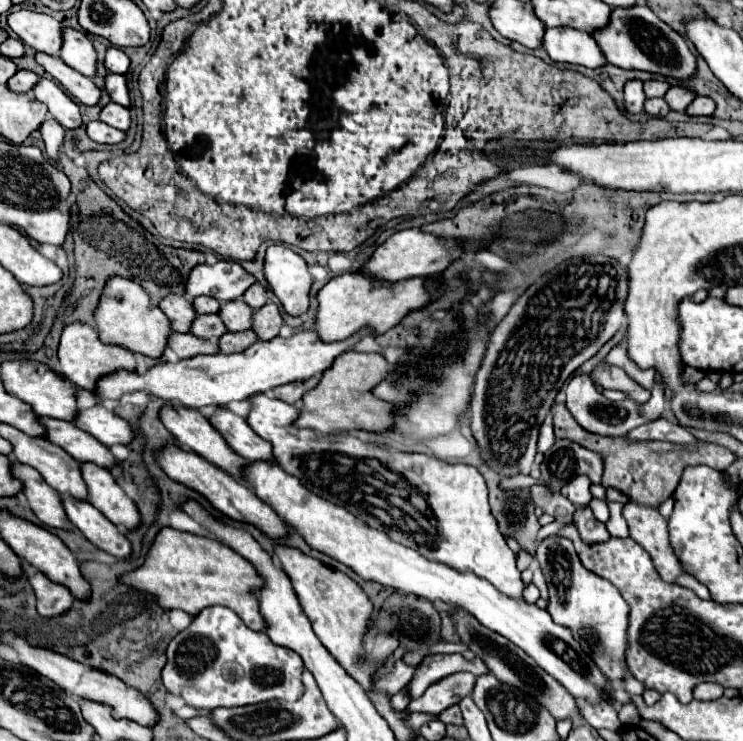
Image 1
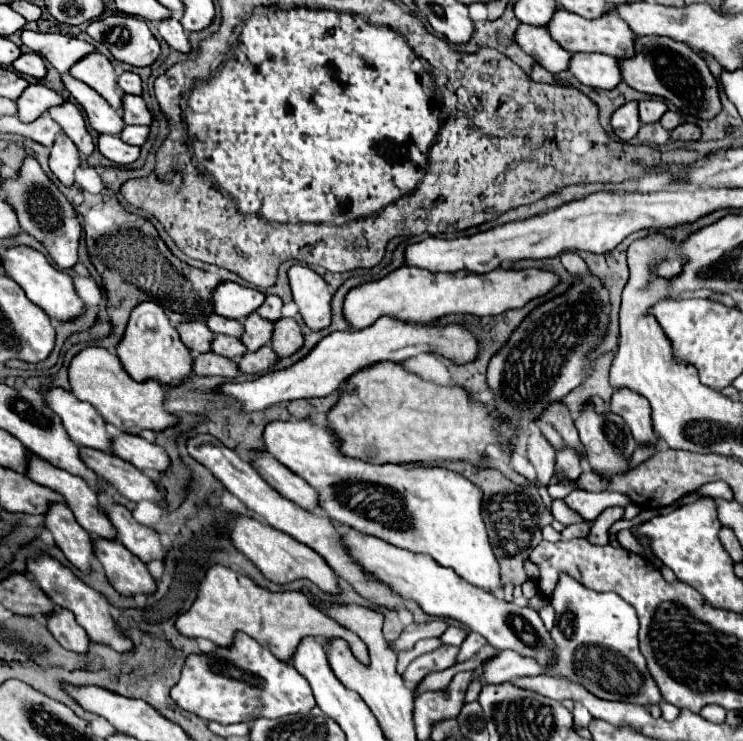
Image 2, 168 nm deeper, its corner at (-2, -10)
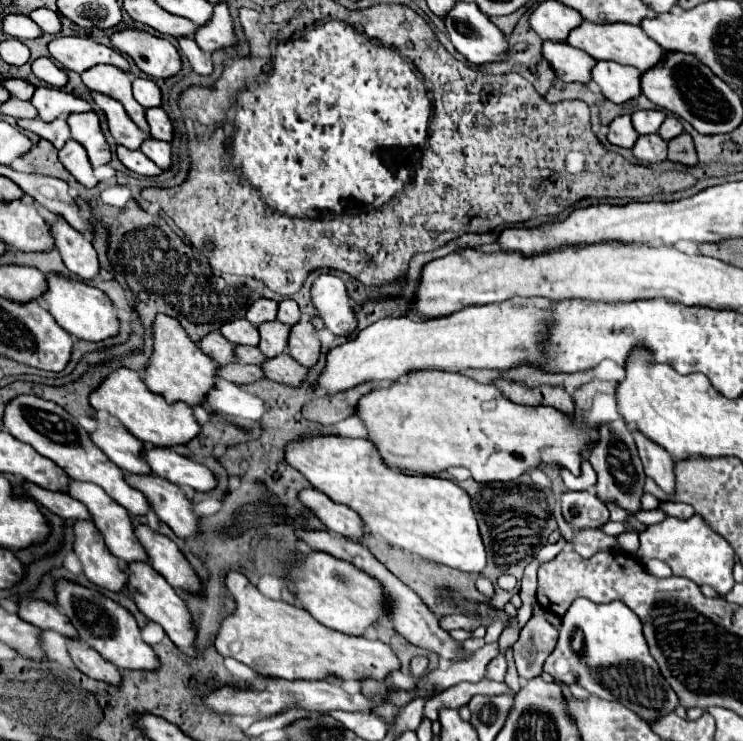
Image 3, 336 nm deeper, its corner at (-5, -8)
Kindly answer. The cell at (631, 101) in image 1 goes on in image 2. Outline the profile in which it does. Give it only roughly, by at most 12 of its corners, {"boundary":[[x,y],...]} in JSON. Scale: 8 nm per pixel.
{"boundary":[[638,102],[620,106],[610,120],[628,142],[638,134]]}

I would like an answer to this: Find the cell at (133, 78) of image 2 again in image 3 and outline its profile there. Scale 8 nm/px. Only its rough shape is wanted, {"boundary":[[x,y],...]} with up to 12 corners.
{"boundary":[[149,78],[133,80],[143,108],[161,106],[161,90]]}

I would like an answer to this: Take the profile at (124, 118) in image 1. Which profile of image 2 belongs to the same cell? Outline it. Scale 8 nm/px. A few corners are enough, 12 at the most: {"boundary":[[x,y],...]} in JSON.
{"boundary":[[126,126],[120,138],[142,146],[150,136],[148,126]]}

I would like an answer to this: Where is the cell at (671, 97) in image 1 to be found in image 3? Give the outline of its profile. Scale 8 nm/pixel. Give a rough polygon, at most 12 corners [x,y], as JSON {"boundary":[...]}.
{"boundary":[[675,116],[661,124],[659,136],[671,140],[683,132],[679,118]]}

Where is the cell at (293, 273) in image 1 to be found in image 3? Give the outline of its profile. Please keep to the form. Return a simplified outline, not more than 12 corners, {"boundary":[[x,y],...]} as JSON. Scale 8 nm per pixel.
{"boundary":[[321,272],[311,302],[325,328],[347,336],[355,330],[345,284]]}

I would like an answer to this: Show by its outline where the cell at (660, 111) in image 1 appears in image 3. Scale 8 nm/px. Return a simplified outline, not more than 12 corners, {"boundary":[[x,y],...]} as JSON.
{"boundary":[[659,134],[639,136],[633,154],[643,164],[663,162],[667,142]]}

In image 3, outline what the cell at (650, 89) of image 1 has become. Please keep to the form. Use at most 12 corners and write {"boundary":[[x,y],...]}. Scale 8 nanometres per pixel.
{"boundary":[[637,110],[633,126],[639,134],[657,132],[663,110]]}

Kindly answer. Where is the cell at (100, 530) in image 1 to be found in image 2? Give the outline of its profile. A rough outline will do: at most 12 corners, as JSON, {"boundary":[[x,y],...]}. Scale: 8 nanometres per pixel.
{"boundary":[[94,538],[118,594],[156,592],[146,564],[120,542]]}

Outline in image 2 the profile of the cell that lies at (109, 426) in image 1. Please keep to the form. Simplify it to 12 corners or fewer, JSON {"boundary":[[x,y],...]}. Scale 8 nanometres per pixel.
{"boundary":[[142,436],[114,438],[114,454],[140,470],[166,472],[164,448]]}

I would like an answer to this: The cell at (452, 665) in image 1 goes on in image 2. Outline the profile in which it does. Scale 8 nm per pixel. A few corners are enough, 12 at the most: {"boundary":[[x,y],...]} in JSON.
{"boundary":[[562,574],[556,664],[502,650],[486,684],[548,674],[602,700],[662,694],[638,650],[636,610]]}

